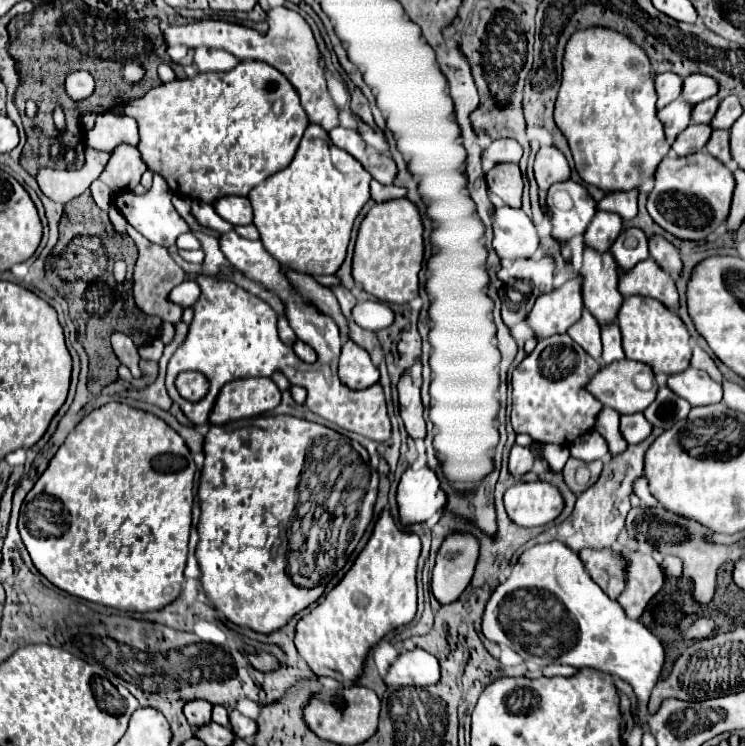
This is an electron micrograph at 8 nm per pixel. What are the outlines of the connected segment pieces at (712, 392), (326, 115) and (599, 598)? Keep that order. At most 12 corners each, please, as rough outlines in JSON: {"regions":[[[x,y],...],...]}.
{"regions":[[[697,368],[669,376],[667,388],[691,406],[721,402],[721,384]],[[269,8],[269,32],[223,20],[167,26],[167,46],[221,48],[277,68],[311,124],[339,126],[309,24]],[[563,542],[497,586],[483,634],[541,668],[627,680],[639,724],[665,648]]]}

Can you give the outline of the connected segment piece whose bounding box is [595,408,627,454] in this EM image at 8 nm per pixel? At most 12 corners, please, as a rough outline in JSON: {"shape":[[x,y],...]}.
{"shape":[[603,408],[595,430],[609,442],[609,452],[619,454],[627,442],[619,432],[619,414]]}

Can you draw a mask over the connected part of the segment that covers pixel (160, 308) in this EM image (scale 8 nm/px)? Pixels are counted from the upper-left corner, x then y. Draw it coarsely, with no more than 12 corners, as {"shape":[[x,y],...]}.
{"shape":[[141,252],[133,274],[135,304],[163,322],[181,322],[183,308],[167,294],[185,280],[173,258],[155,264]]}

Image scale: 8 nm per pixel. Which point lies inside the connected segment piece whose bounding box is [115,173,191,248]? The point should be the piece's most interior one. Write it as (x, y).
(152, 214)

